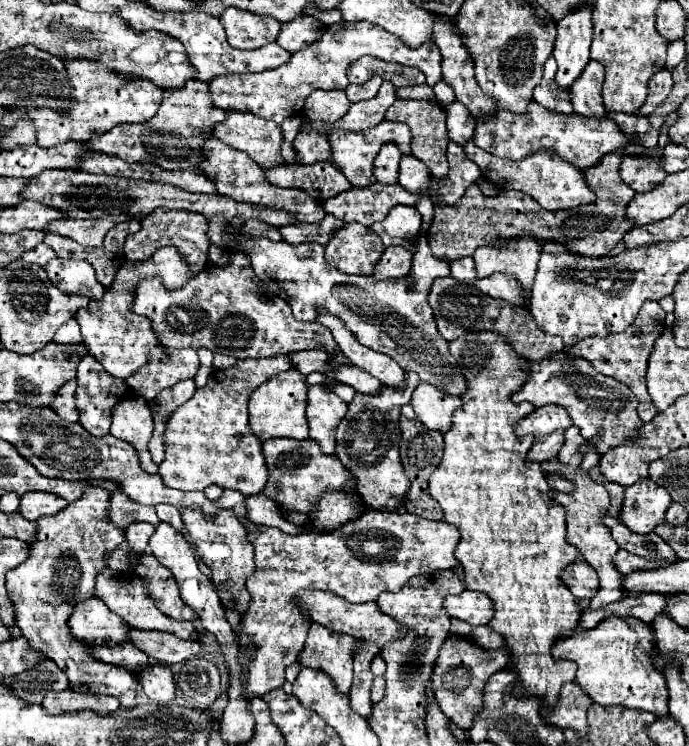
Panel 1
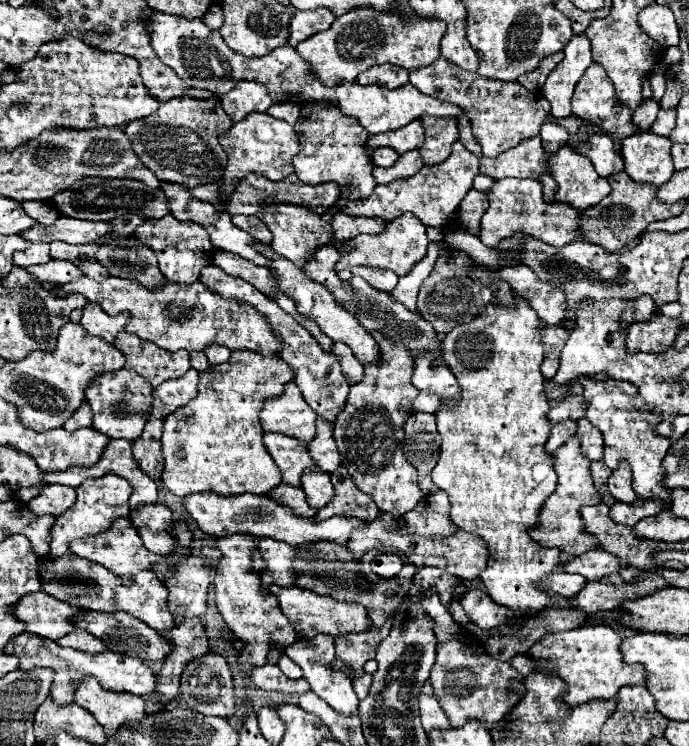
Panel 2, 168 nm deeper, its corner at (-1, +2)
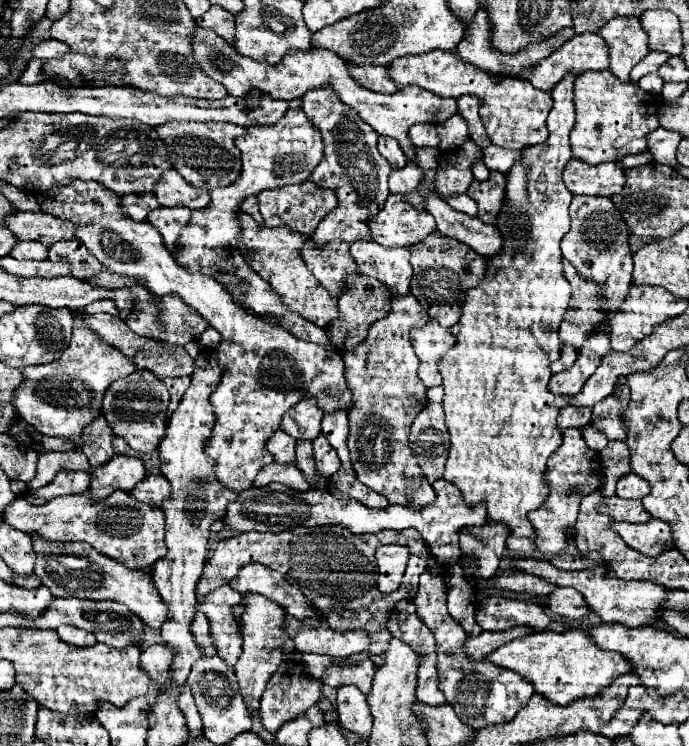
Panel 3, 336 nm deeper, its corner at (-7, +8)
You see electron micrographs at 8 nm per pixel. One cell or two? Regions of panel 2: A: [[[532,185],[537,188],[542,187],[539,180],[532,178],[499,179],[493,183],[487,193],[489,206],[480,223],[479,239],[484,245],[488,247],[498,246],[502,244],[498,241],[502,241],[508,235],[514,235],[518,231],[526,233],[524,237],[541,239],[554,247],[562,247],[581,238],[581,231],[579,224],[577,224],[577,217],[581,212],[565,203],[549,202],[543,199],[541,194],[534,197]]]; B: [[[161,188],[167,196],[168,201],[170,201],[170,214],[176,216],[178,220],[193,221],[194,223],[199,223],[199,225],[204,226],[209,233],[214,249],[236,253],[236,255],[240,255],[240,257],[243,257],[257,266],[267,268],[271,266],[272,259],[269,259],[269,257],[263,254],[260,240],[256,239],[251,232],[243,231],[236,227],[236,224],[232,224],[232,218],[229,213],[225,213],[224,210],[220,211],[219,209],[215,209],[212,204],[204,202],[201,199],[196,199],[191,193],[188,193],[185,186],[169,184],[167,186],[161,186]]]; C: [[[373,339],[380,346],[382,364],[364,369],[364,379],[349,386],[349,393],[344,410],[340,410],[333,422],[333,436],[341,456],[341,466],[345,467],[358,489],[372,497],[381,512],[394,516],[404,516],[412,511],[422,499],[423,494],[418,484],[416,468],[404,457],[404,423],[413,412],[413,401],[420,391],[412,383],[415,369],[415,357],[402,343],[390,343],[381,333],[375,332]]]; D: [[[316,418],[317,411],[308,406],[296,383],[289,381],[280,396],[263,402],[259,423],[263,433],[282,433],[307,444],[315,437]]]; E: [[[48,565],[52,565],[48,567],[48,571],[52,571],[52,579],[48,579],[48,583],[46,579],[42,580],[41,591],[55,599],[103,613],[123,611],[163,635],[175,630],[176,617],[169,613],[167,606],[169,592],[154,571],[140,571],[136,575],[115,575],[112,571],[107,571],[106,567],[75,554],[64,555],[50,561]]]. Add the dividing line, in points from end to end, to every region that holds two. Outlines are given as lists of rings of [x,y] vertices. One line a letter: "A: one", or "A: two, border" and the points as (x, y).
A: one
B: one
C: one
D: one
E: one

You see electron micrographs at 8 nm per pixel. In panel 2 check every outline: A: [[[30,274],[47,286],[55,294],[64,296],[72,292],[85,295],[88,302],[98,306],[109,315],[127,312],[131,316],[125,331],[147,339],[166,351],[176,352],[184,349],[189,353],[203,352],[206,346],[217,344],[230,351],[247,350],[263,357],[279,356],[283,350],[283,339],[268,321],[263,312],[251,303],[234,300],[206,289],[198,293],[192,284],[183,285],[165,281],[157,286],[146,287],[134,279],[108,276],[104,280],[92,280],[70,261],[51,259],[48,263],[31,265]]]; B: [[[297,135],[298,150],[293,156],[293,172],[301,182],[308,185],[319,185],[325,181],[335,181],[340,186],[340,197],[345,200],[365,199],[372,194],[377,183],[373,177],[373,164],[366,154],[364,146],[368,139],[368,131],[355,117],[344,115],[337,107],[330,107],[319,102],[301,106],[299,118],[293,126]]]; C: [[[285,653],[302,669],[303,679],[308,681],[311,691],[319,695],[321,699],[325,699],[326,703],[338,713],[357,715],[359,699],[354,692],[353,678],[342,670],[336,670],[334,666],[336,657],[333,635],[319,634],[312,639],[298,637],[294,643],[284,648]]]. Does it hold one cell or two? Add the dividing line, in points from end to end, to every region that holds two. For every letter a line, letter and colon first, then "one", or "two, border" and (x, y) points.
A: two, border (83, 274), (64, 283), (55, 283), (47, 280), (40, 281)
B: one
C: one

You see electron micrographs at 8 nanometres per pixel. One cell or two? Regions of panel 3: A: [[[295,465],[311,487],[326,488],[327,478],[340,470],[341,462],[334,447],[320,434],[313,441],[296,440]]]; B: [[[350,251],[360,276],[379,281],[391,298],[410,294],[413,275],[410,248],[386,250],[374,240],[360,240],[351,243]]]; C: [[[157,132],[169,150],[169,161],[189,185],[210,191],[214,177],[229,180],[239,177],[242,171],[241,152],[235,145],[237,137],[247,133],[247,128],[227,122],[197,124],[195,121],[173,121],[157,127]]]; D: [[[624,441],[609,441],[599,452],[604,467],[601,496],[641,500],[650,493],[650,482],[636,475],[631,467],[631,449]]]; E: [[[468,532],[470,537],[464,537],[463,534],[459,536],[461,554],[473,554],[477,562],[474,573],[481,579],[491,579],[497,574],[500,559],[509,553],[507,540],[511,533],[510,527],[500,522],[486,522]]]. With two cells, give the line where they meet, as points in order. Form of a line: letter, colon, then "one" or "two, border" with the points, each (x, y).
A: two, border (312, 442), (314, 473), (318, 478), (326, 480)
B: one
C: one
D: two, border (633, 472), (625, 474), (616, 483), (615, 494)
E: one

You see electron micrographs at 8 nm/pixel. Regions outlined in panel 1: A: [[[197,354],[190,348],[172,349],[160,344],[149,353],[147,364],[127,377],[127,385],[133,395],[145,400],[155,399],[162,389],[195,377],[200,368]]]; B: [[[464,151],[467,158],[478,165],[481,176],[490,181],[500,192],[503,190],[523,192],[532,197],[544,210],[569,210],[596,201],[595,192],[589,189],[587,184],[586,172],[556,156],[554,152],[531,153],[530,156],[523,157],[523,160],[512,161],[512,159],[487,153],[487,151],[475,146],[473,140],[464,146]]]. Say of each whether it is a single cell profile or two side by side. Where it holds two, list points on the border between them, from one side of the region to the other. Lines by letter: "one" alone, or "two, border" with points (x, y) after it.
A: one
B: one

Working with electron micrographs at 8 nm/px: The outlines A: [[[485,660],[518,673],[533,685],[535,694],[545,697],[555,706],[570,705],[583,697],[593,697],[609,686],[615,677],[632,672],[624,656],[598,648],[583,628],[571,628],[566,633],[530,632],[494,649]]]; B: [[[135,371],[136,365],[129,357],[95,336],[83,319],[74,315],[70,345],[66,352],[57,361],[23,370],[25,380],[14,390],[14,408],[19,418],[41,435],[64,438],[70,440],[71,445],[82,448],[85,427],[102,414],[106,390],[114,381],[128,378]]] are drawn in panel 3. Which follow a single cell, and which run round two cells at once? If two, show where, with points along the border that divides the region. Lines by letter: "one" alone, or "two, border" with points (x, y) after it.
A: one
B: one

